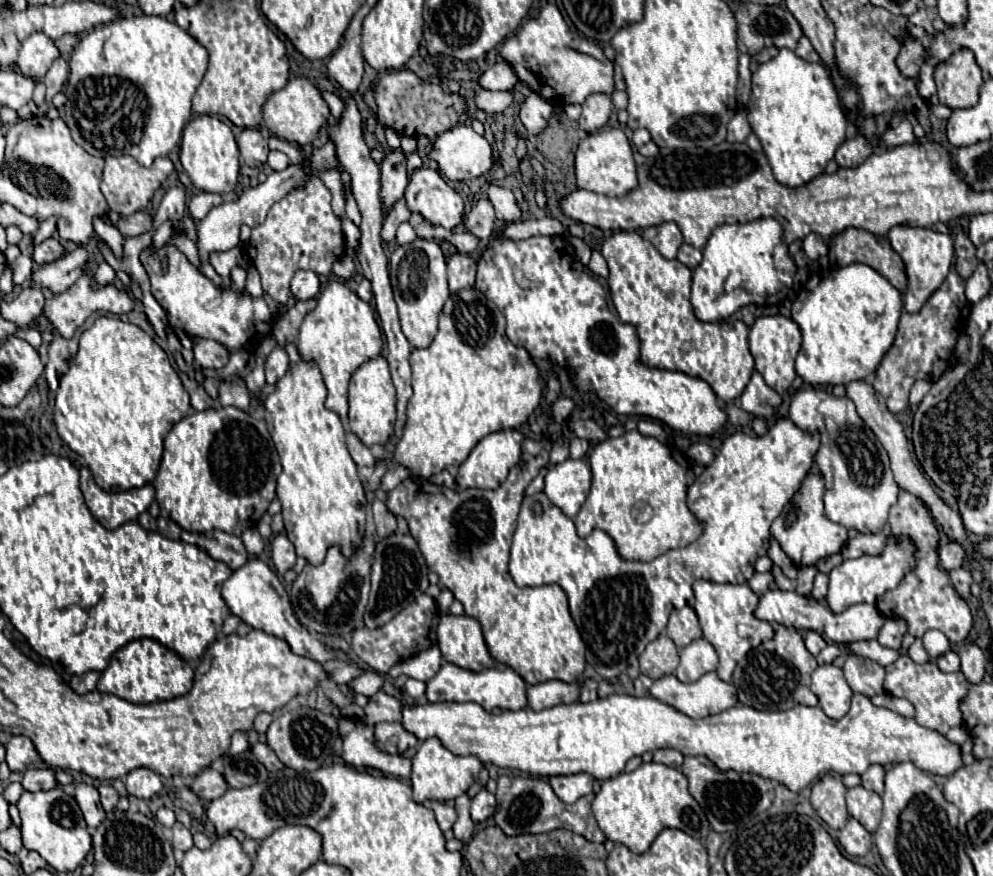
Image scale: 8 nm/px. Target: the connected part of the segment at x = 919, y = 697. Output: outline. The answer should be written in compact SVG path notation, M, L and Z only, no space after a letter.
M901 655L895 663L887 665L887 677L885 677L885 689L889 691L889 695L893 697L905 697L907 701L913 703L917 715L917 723L933 729L941 735L945 735L951 727L961 725L961 709L959 709L959 701L965 697L967 693L967 679L965 675L953 675L953 673L943 673L939 671L935 662L927 662L923 664L913 663L907 655Z

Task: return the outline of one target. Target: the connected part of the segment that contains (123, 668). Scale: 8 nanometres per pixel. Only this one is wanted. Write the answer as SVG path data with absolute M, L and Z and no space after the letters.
M135 639L123 645L111 659L109 667L101 673L97 689L101 693L111 693L131 703L155 703L169 701L185 695L193 685L193 669L175 651L163 647L153 639Z

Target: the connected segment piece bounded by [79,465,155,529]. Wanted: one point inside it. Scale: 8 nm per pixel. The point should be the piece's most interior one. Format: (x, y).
(111, 509)

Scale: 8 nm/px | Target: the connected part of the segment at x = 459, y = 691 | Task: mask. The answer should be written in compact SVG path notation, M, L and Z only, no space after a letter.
M443 661L439 673L427 681L427 701L429 703L443 703L443 701L473 701L479 703L485 711L491 711L495 707L501 709L523 709L527 705L525 697L525 681L515 673L513 669L487 669L481 673L473 673L467 669L461 669L453 663Z

